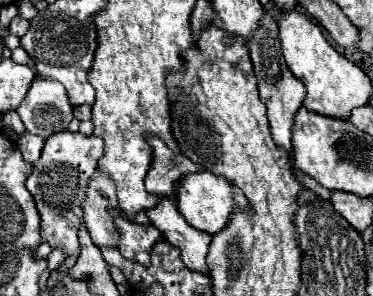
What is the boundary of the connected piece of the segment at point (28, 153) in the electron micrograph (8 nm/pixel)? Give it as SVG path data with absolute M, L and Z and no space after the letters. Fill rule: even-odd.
M26 133L26 135L18 137L16 145L18 145L18 149L22 151L22 157L24 157L28 163L34 163L34 161L38 161L38 159L40 159L40 151L42 151L44 139L40 139L40 137L36 137L36 135Z

